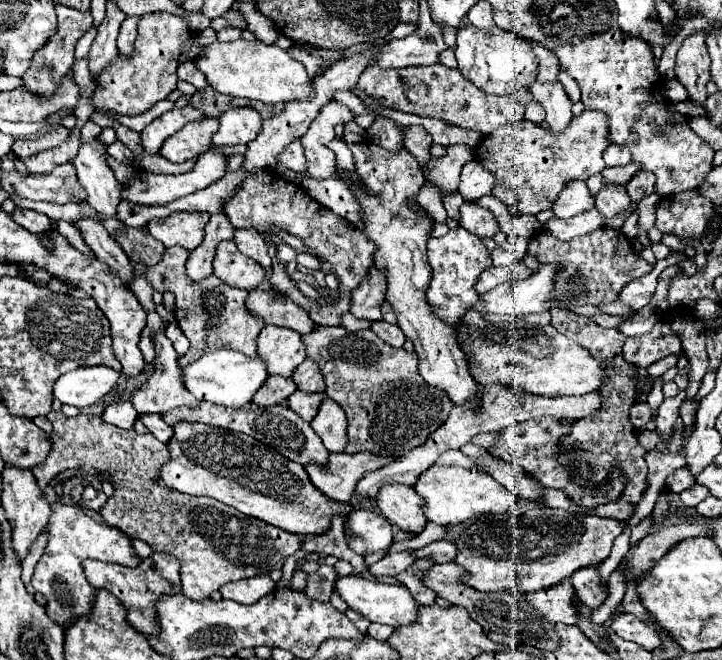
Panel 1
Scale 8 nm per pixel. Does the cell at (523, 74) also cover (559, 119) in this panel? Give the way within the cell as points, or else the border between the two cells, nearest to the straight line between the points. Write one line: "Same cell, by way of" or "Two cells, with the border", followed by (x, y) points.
Two cells, with the border (537, 79), (529, 91), (532, 93), (534, 100), (541, 104), (542, 110), (545, 110), (546, 119), (544, 123)

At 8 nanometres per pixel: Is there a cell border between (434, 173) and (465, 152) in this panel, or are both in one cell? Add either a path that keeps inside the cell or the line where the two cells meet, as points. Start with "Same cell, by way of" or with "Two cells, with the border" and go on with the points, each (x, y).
Same cell, by way of (449, 168)

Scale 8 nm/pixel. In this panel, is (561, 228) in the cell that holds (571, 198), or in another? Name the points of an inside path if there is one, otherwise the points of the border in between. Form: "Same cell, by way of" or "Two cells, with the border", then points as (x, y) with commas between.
Two cells, with the border (554, 216), (558, 217), (559, 219), (570, 219), (571, 217), (574, 217), (579, 213), (588, 211), (590, 208), (593, 208), (595, 206)

